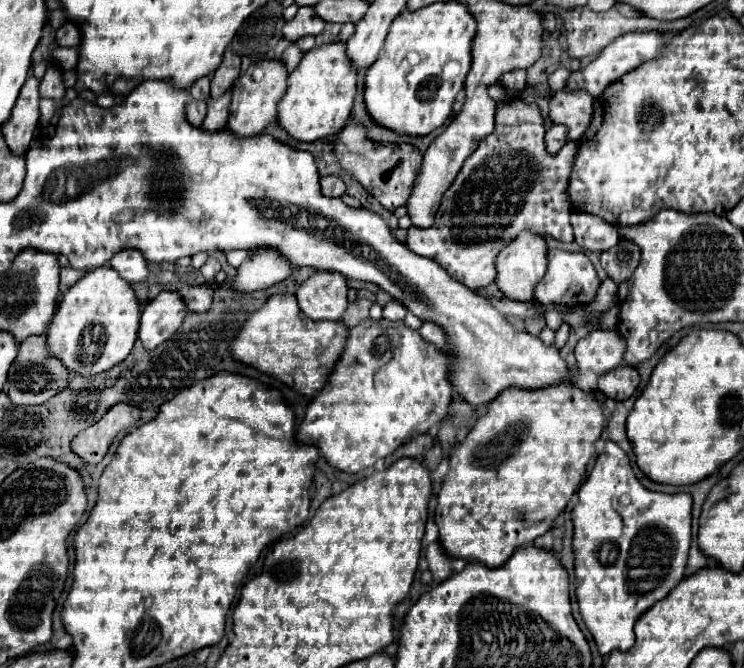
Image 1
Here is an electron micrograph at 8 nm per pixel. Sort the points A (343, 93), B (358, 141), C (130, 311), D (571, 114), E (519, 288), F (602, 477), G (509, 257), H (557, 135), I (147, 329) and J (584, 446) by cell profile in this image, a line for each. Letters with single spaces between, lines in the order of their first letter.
A
B
C
D
E G
F
H
I
J

